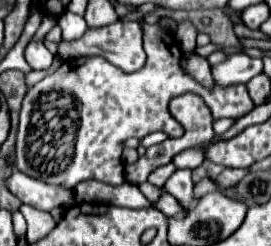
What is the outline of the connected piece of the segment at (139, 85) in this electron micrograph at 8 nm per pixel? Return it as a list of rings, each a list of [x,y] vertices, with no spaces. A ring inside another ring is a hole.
[[[146,24],[144,26],[144,50],[146,50],[146,64],[144,68],[136,72],[122,72],[120,68],[112,66],[108,60],[102,60],[100,56],[84,56],[66,60],[54,74],[46,76],[38,84],[34,84],[20,110],[20,126],[18,126],[18,138],[16,138],[16,168],[24,172],[26,176],[34,180],[42,180],[46,184],[62,186],[66,190],[72,190],[78,182],[84,180],[98,180],[104,184],[124,184],[124,164],[122,164],[122,142],[126,138],[144,138],[150,132],[162,130],[168,136],[182,136],[184,126],[170,114],[168,104],[172,98],[182,96],[186,92],[198,94],[204,104],[210,108],[212,118],[240,118],[248,114],[254,104],[246,92],[244,84],[230,86],[230,88],[214,88],[206,90],[198,82],[194,82],[180,66],[182,52],[178,50],[176,40],[172,38],[172,50],[164,42],[166,32],[162,32],[158,26]]]

